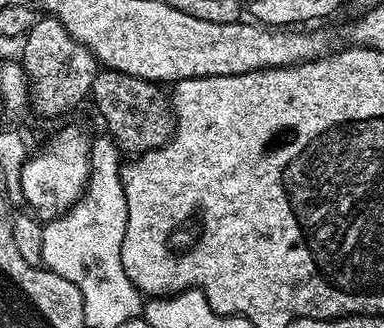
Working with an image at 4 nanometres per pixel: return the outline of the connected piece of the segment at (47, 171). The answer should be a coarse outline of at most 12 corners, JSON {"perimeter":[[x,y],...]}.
{"perimeter":[[61,128],[22,166],[22,198],[42,221],[89,181],[90,137]]}

